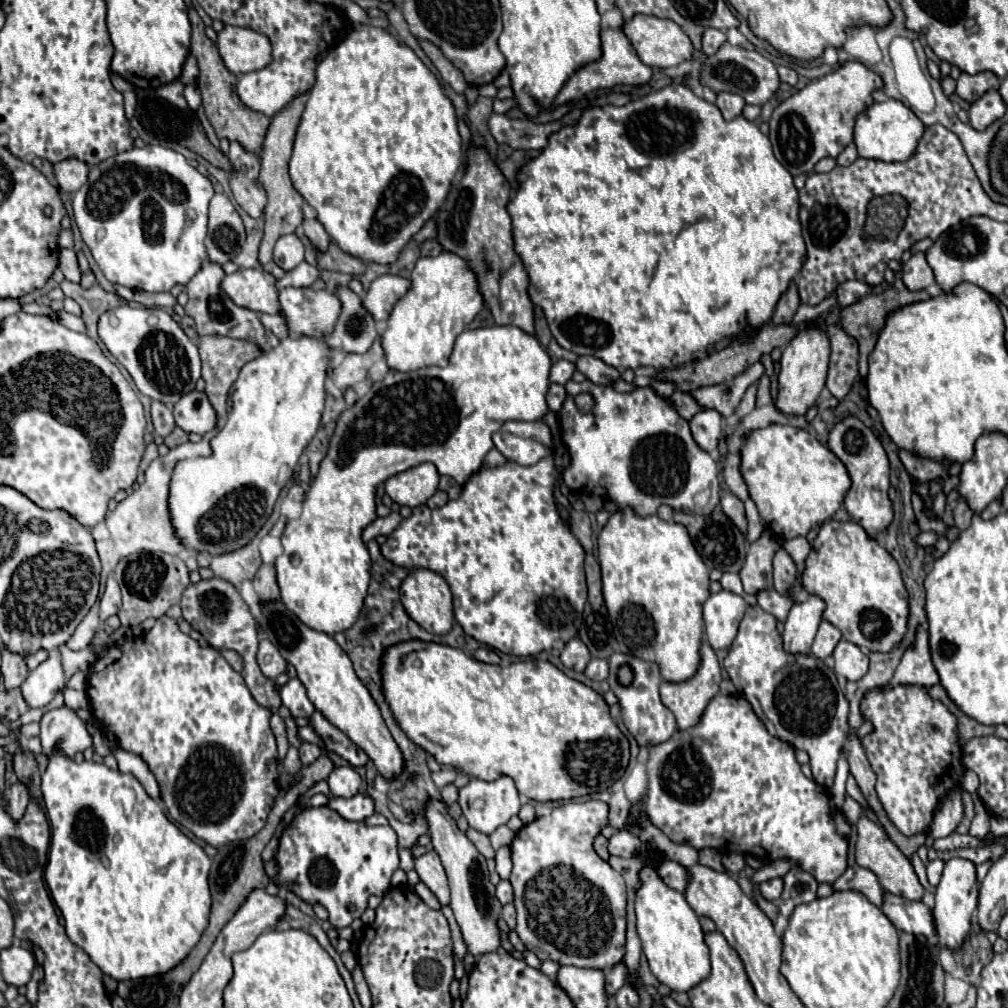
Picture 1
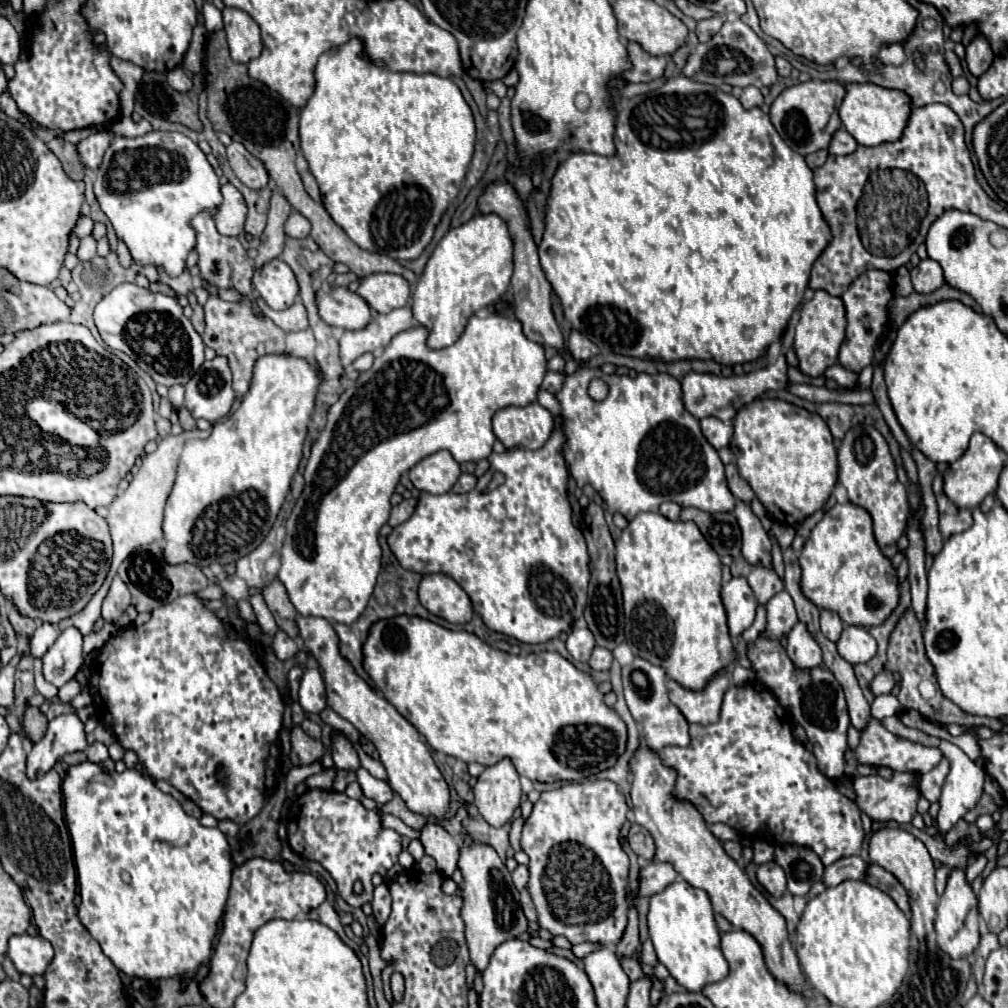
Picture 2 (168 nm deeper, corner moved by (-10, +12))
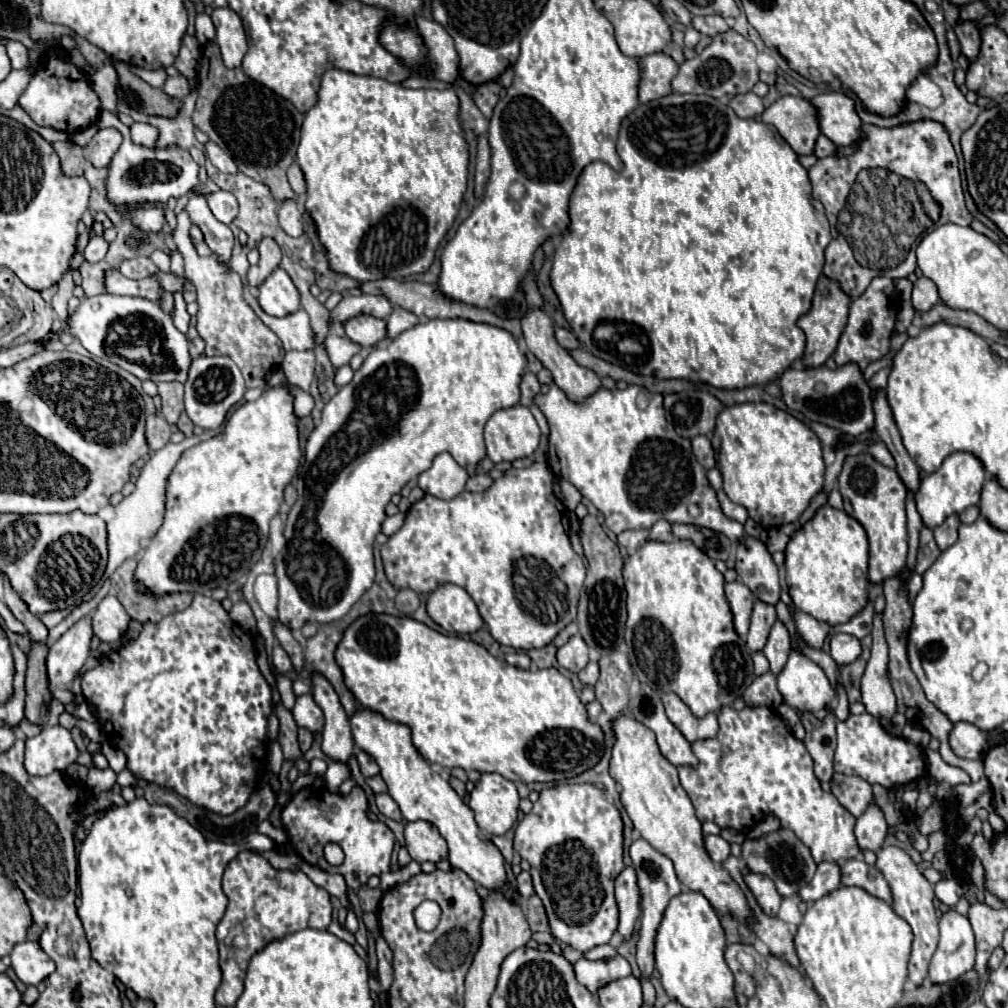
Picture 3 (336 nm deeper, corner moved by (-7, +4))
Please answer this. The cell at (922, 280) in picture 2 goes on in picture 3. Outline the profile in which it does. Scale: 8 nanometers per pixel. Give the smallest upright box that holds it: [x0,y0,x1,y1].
[913,277,939,311]

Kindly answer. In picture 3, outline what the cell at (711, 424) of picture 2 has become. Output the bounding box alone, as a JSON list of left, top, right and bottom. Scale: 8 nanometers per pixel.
[693,435,715,469]

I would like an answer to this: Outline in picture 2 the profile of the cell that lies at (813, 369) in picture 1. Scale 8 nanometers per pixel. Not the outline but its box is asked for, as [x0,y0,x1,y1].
[794,291,846,377]

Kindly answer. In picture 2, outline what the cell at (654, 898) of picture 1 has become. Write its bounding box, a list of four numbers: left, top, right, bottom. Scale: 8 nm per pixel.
[648,881,728,993]

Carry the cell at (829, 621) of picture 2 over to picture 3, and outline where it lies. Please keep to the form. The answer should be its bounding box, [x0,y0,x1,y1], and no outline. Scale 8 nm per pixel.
[795,609,831,649]

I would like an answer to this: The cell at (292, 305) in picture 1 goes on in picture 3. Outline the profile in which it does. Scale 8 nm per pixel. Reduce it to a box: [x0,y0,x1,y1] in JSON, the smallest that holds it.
[343,315,387,347]

